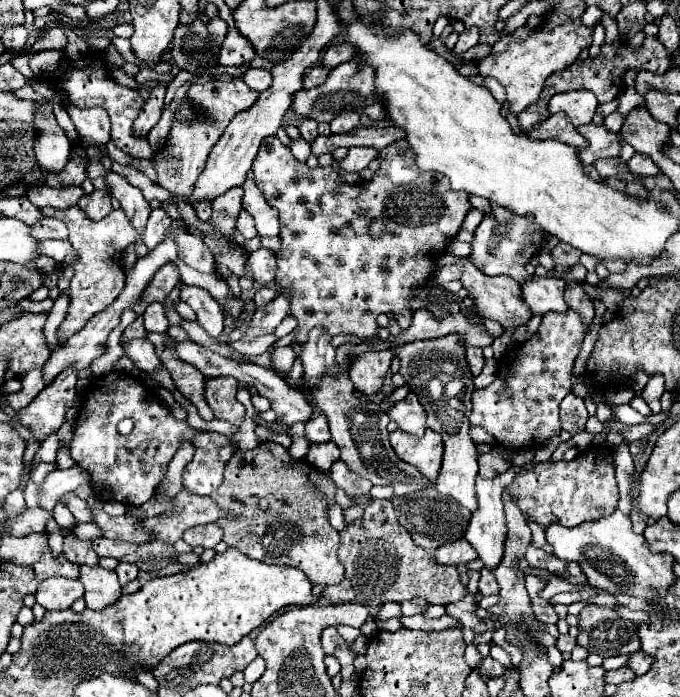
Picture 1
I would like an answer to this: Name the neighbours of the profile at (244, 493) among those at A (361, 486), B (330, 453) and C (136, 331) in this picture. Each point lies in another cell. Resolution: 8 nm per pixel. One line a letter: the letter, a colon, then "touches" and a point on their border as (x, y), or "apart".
A: touches (333, 481)
B: touches (312, 465)
C: apart

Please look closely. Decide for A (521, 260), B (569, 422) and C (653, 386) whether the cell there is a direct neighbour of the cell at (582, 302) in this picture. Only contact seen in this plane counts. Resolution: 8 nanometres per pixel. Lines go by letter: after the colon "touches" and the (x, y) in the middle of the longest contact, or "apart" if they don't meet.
A: apart
B: apart
C: apart

